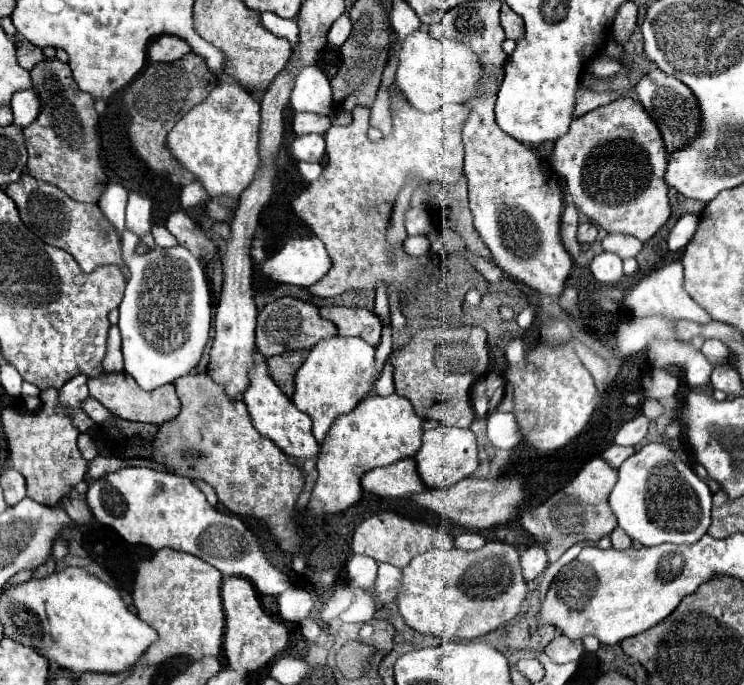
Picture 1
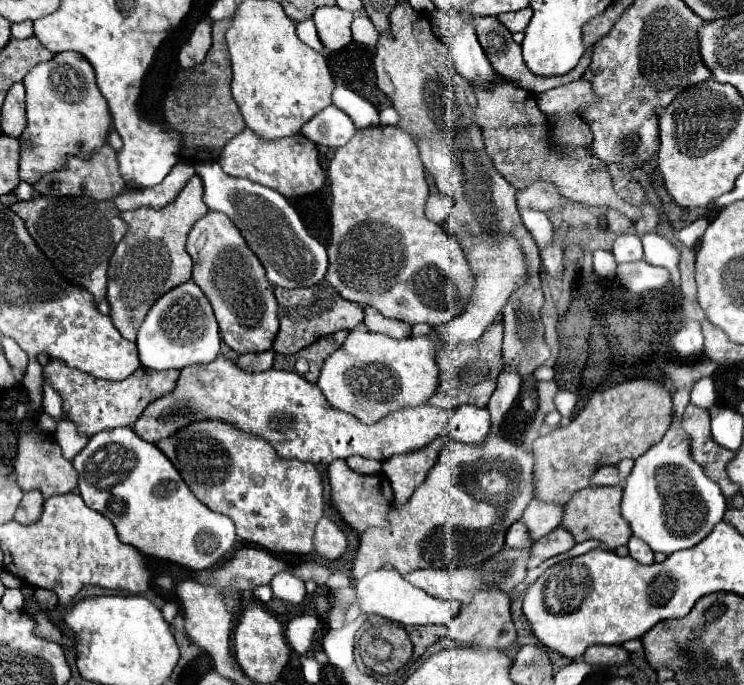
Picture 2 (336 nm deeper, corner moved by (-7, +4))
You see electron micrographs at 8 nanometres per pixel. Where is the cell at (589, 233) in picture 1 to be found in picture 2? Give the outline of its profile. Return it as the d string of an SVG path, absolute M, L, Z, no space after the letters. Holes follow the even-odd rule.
M609 209L607 211L607 227L609 227L609 231L613 231L613 233L625 233L625 231L629 231L631 229L631 221L625 217L625 215L621 215L619 211L613 211L613 209Z

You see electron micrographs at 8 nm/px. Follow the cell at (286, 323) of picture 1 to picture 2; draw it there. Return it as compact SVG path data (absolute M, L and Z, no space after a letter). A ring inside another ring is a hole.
M319 283L317 287L307 287L307 289L279 287L275 289L275 297L279 303L279 323L281 323L281 329L273 343L275 353L293 355L321 337L327 337L337 331L353 331L363 321L363 309L357 303L343 301L343 297L337 295L337 291L327 283Z

